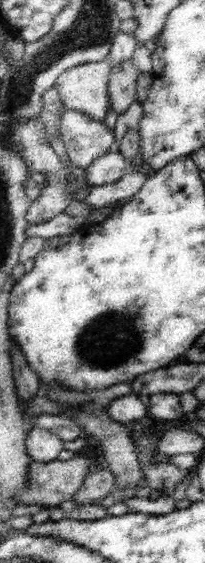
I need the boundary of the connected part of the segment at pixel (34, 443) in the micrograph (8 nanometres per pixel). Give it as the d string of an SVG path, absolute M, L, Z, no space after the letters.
M39 425L28 434L26 453L30 455L33 462L51 462L56 460L63 450L64 443Z

